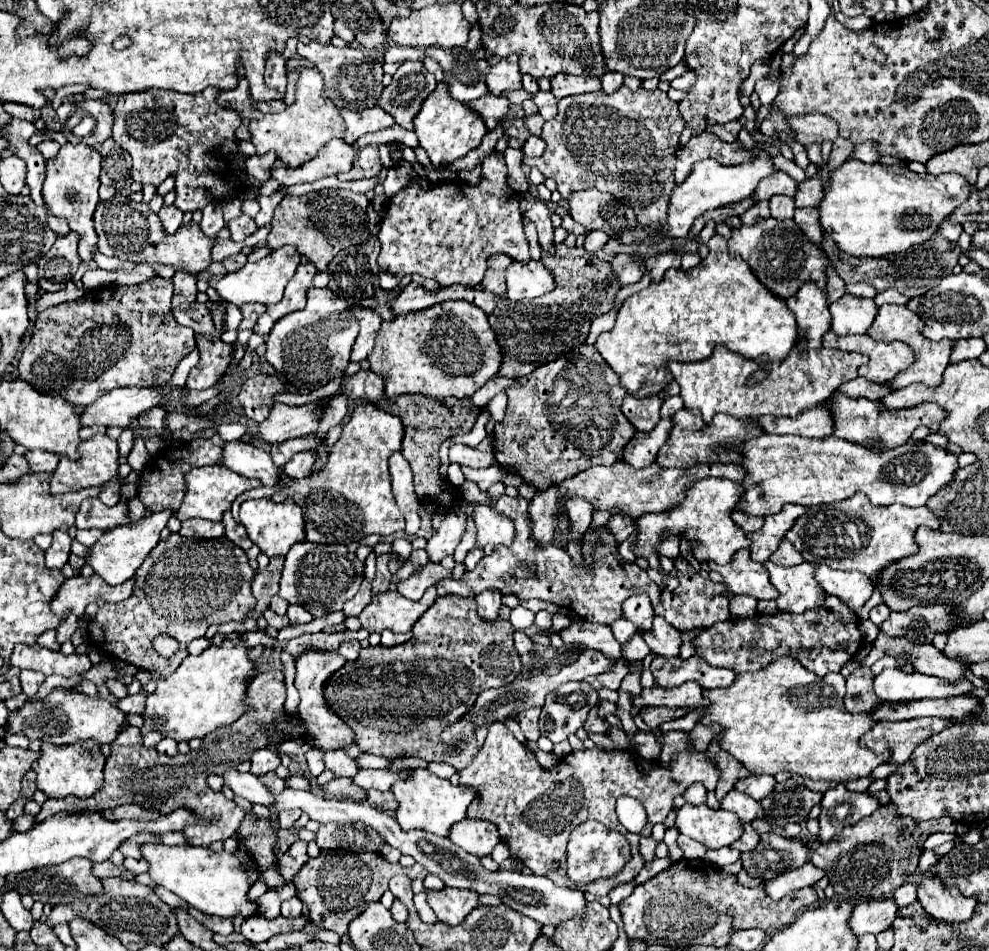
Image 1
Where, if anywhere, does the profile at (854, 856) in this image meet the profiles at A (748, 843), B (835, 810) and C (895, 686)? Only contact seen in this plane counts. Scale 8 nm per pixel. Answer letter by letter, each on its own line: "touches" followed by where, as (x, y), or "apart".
A: apart
B: touches (850, 824)
C: apart

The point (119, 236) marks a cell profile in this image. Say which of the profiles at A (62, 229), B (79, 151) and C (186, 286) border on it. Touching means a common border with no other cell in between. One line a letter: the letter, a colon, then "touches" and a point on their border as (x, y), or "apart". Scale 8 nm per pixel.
A: apart
B: touches (94, 225)
C: touches (188, 272)

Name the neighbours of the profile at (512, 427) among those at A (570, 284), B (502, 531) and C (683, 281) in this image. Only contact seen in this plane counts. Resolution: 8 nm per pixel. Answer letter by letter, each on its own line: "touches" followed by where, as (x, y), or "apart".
A: touches (539, 365)
B: apart
C: touches (610, 368)

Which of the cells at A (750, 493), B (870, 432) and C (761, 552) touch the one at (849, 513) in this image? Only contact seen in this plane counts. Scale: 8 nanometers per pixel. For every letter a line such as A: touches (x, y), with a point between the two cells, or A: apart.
A: touches (869, 500)
B: apart
C: touches (794, 523)

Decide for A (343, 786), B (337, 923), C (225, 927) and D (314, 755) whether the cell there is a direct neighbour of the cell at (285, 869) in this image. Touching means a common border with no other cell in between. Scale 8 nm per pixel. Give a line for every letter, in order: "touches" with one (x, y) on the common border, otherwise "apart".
A: apart
B: touches (300, 868)
C: apart
D: apart

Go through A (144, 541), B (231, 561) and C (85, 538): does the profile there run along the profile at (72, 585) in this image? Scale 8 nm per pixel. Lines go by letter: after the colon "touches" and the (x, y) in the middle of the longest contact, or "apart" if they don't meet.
A: touches (111, 584)
B: touches (127, 597)
C: apart

